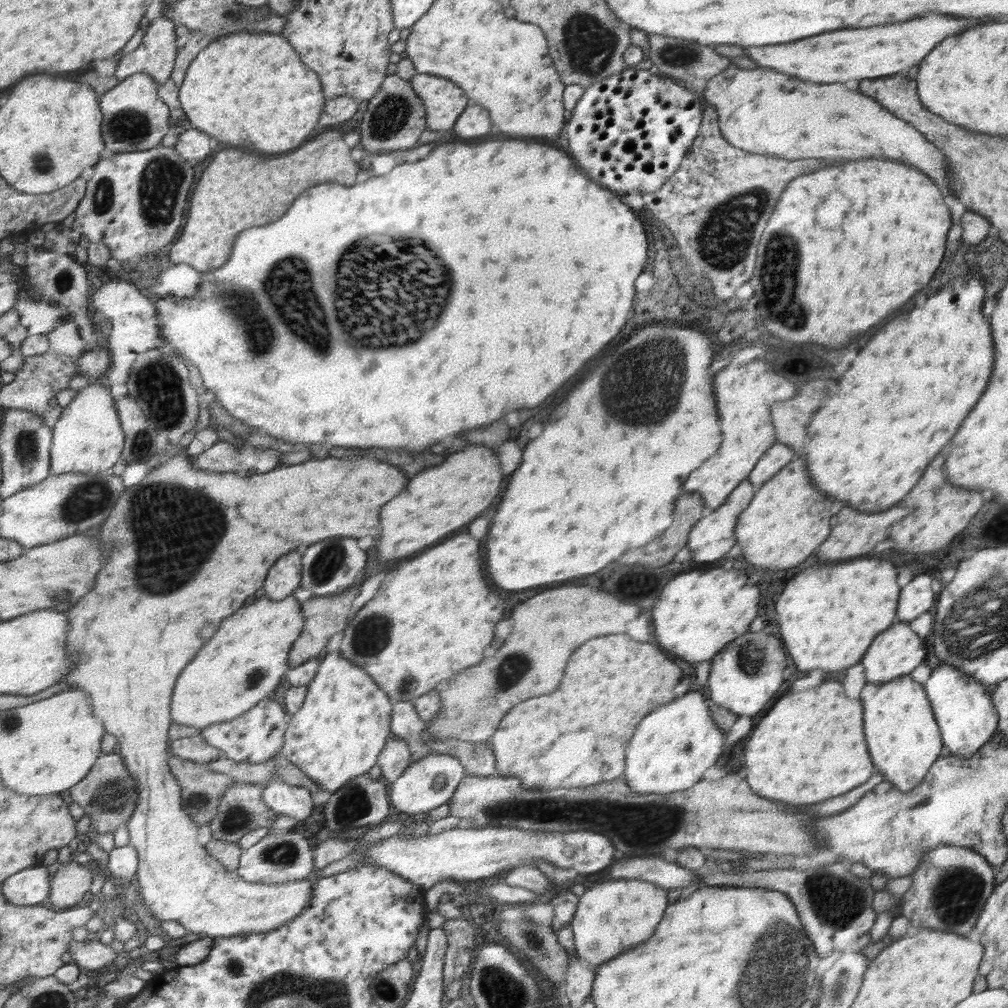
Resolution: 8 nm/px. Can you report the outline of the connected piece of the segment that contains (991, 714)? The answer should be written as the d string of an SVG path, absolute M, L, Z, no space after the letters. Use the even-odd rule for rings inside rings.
M940 663L933 669L924 686L937 715L937 722L941 726L948 754L970 758L980 752L980 746L986 745L990 736L996 732L998 724L997 708L992 706L990 694L984 690L984 685L956 667Z

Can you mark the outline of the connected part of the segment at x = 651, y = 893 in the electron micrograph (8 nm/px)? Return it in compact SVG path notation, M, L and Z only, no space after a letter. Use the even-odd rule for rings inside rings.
M616 879L586 888L583 894L569 923L573 930L575 952L594 969L617 954L648 941L668 909L666 889L642 880Z

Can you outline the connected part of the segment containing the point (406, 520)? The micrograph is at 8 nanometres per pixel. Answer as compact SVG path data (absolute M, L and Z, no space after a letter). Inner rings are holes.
M471 443L450 454L440 466L414 476L410 486L406 486L406 490L398 494L398 498L394 498L386 510L382 510L382 526L386 526L386 530L376 546L378 558L382 562L390 562L428 550L444 540L450 532L480 516L500 494L503 473L500 464L490 448Z

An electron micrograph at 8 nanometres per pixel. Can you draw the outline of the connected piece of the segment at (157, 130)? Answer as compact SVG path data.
M136 73L101 98L105 112L106 150L103 159L130 151L159 148L170 132L170 106L161 97L161 83L148 73Z

